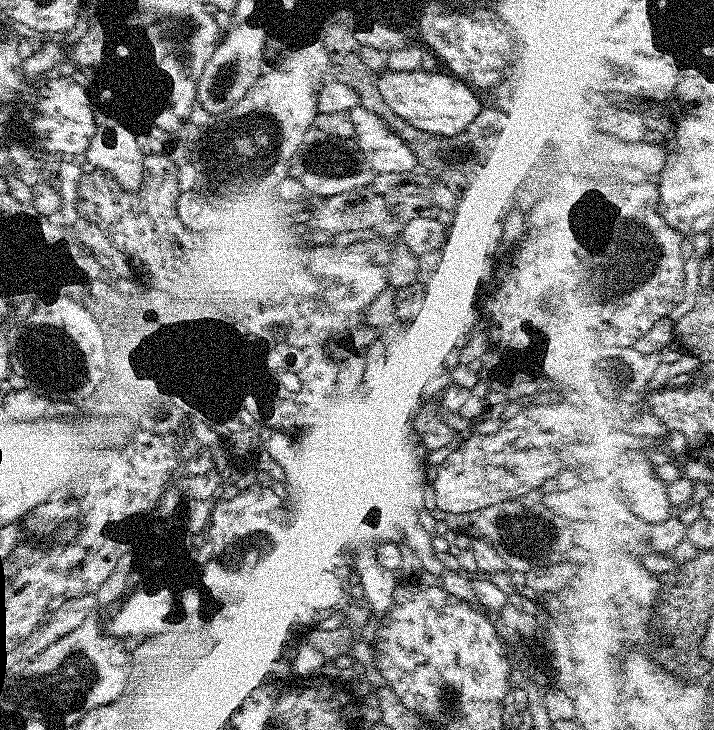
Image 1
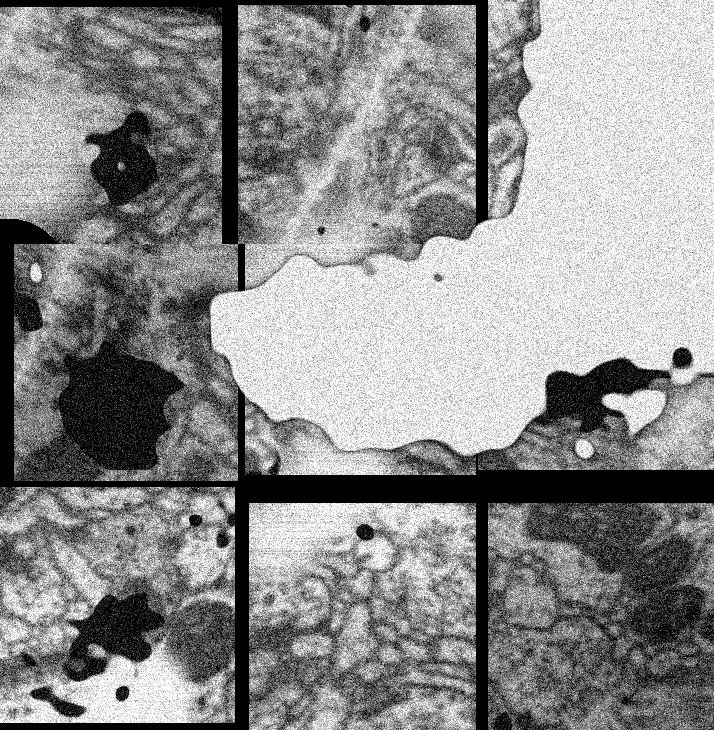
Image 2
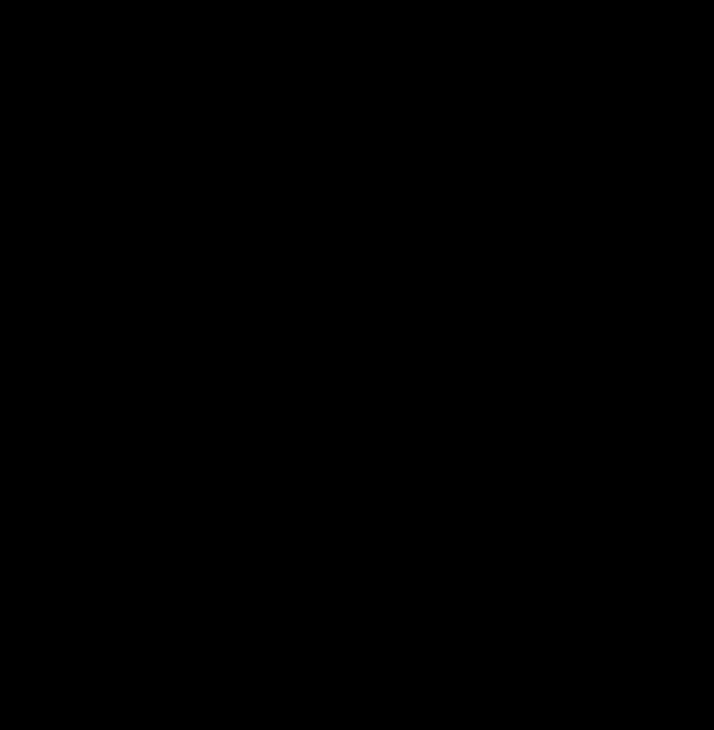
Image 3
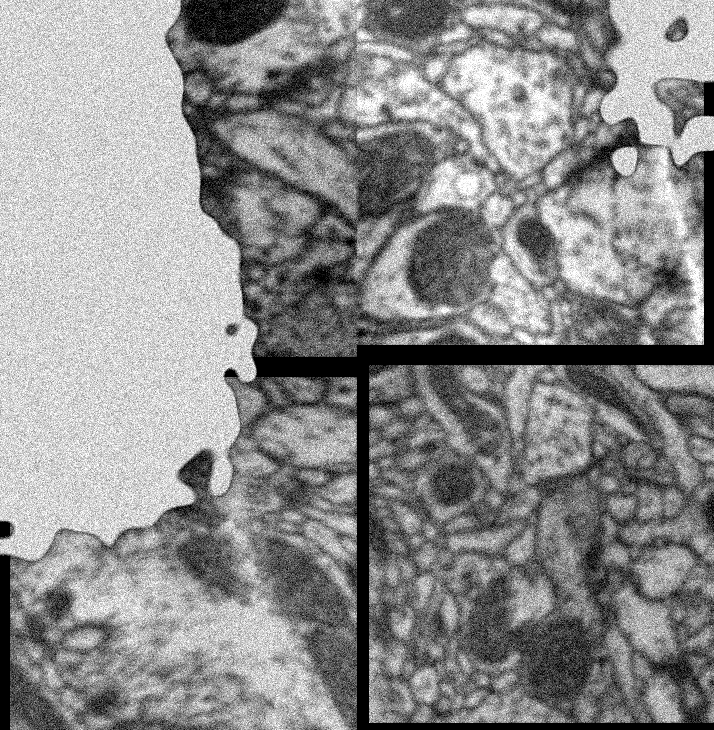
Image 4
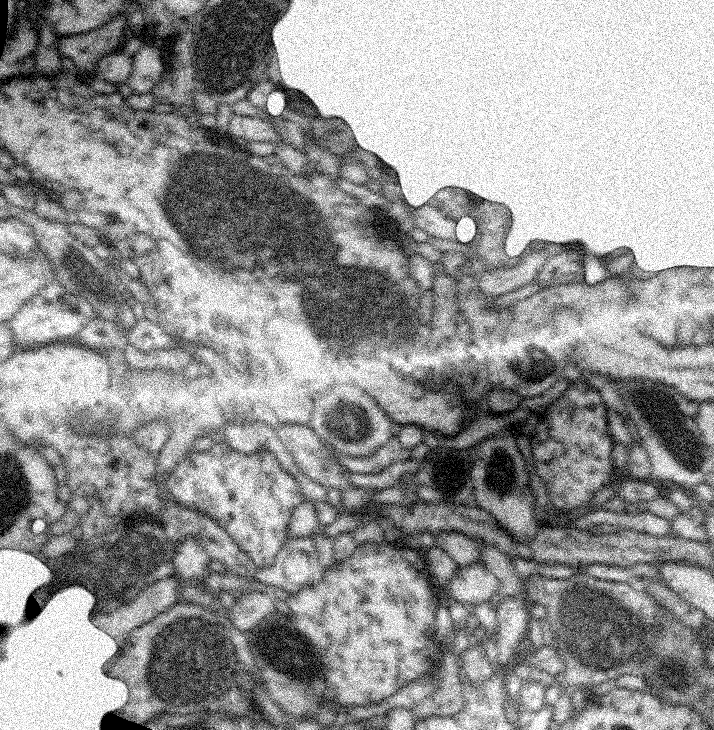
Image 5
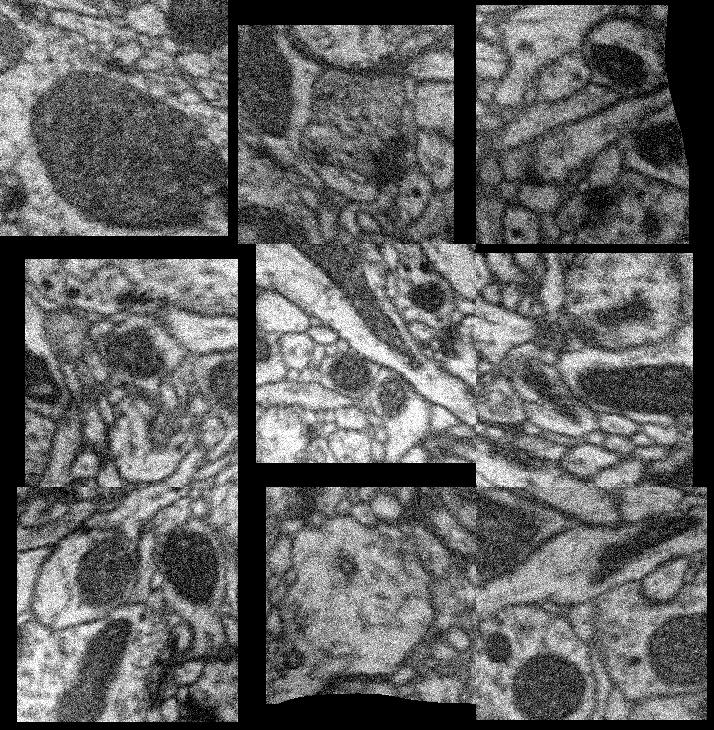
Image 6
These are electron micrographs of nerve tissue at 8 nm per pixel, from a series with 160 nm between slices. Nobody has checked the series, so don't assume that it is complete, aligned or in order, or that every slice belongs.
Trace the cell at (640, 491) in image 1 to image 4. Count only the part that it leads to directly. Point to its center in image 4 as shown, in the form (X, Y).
(559, 431)

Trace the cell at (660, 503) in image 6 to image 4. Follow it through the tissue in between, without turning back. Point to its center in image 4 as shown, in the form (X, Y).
(664, 572)

